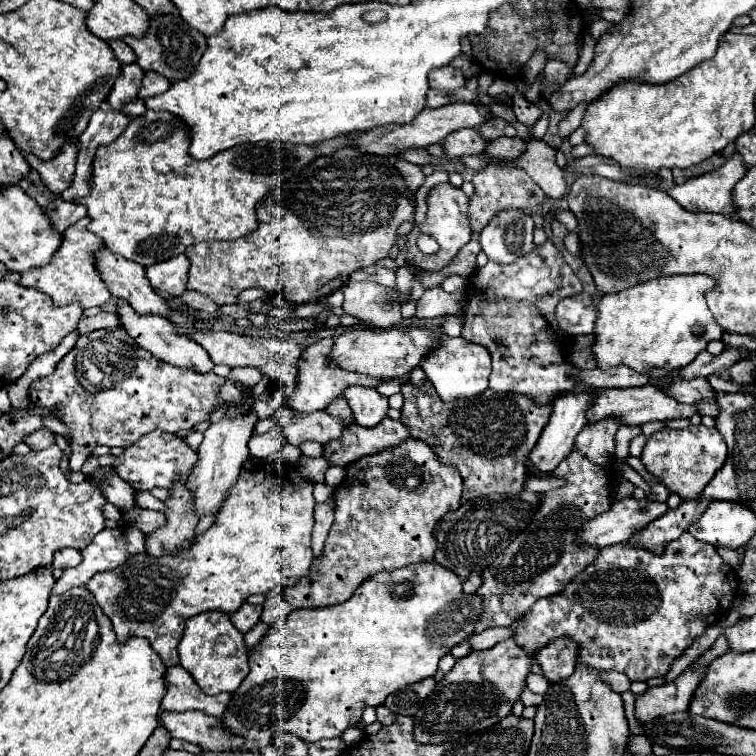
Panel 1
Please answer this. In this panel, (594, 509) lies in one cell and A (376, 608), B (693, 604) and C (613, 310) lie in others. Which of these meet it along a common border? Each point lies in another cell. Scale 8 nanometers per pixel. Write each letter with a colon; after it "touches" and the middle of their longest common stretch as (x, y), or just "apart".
A: touches (480, 613)
B: touches (558, 591)
C: apart

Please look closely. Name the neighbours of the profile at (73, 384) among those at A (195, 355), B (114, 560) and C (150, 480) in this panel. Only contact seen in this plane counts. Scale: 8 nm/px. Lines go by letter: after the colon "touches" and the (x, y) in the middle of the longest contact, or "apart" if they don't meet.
A: touches (158, 357)
B: apart
C: touches (147, 433)

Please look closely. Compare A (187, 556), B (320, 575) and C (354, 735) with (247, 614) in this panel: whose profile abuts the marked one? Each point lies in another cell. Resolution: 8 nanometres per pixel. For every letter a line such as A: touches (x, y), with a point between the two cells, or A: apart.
A: touches (239, 607)
B: apart
C: apart

